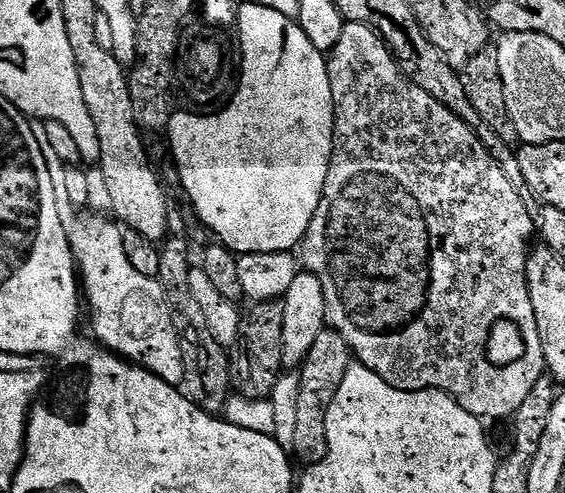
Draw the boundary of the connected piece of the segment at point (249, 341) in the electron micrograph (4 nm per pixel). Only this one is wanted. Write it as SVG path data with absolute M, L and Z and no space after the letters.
M259 301L242 313L238 343L230 353L230 383L233 392L248 400L265 401L273 391L276 375L283 372L282 307L278 301Z

